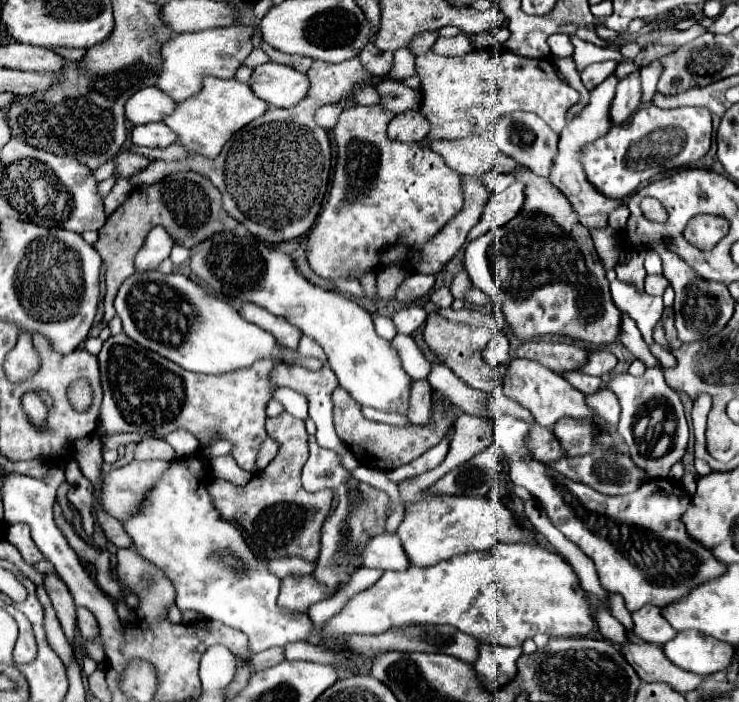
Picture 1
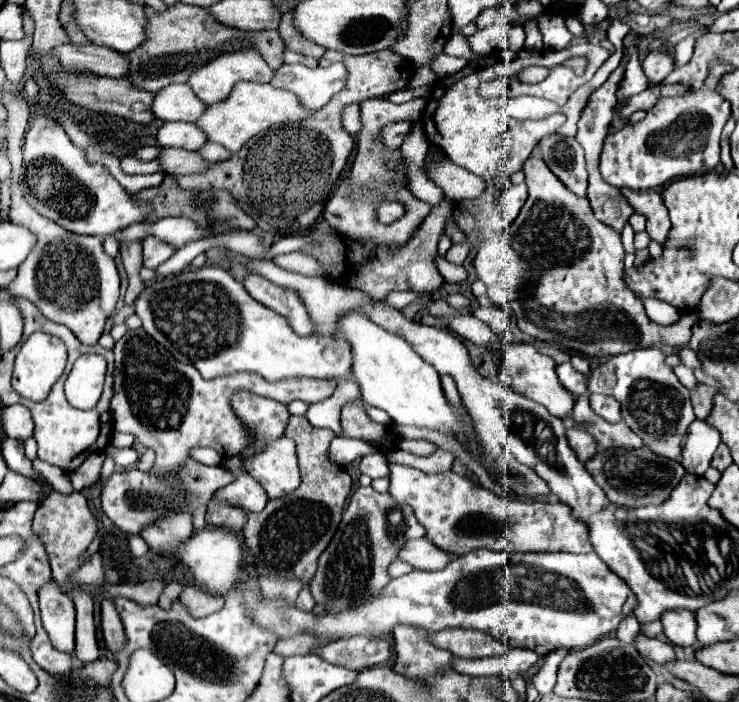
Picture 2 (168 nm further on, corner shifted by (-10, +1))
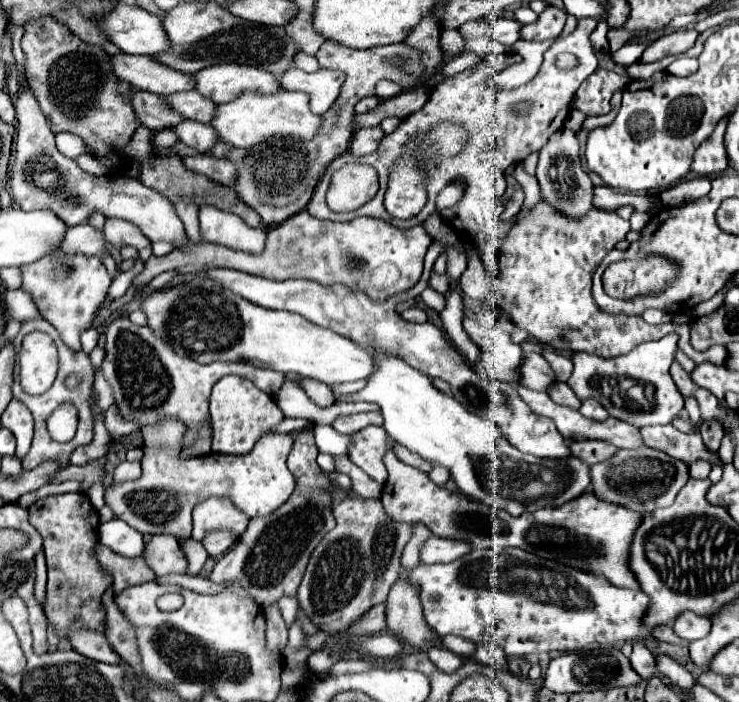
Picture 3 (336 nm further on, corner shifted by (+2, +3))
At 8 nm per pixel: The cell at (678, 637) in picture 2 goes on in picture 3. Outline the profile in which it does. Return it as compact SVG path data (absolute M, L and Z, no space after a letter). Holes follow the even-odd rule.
M684 611L680 617L674 619L672 625L674 633L686 641L694 641L694 639L702 639L710 633L710 619L696 615L692 611Z

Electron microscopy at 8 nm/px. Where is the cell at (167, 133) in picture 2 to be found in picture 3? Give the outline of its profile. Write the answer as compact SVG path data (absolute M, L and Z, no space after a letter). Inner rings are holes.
M184 119L178 123L178 127L172 127L172 131L178 135L178 141L198 149L200 153L208 151L218 141L216 131L206 123L198 123L198 121Z

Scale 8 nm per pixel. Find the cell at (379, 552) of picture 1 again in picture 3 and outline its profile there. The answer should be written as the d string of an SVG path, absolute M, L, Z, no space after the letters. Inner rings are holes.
M430 537L420 547L420 561L422 563L450 563L470 551L470 545L464 541L452 541L452 539L440 539Z

